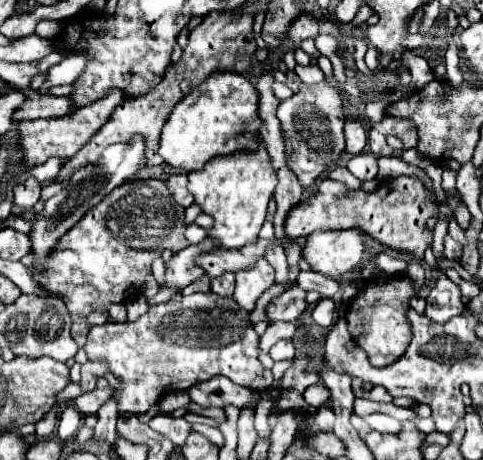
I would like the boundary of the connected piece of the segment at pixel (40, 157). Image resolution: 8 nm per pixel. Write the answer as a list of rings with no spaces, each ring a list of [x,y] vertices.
[[[108,91],[104,97],[92,101],[90,105],[84,105],[84,107],[80,107],[80,109],[72,111],[70,115],[64,115],[60,119],[36,119],[36,121],[20,123],[18,133],[20,133],[22,159],[18,163],[24,169],[30,169],[30,167],[46,163],[46,159],[50,159],[50,157],[72,157],[72,155],[76,155],[88,143],[88,139],[110,119],[114,107],[122,101],[124,101],[122,91]]]

